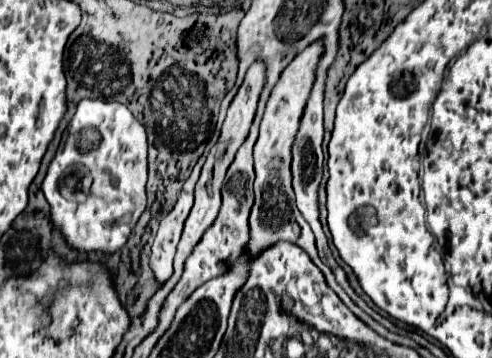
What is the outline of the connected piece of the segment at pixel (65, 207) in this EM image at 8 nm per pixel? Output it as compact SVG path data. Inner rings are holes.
M83 98L77 104L77 112L67 128L65 146L51 160L47 176L43 180L43 192L47 202L51 204L51 218L55 226L61 228L63 236L75 250L115 252L127 242L131 228L137 224L139 216L145 210L145 182L147 134L143 124L131 114L131 110L125 104Z

